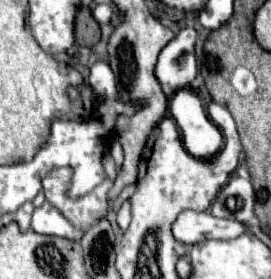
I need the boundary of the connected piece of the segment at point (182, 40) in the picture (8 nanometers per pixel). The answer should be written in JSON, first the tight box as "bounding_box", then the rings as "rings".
{"bounding_box":[155,27,197,99],"rings":[[[187,27],[179,31],[179,35],[161,51],[159,67],[155,67],[155,77],[169,99],[179,89],[185,89],[193,83],[197,75],[195,63],[195,45],[187,45]]]}

